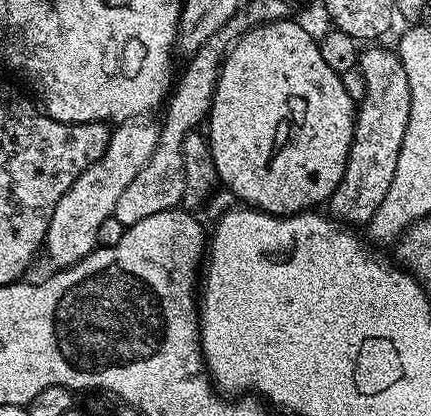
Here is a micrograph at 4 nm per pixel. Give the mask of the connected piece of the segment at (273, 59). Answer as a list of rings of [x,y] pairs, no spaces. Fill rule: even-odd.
[[[293,21],[265,22],[262,26],[253,27],[238,42],[233,43],[233,47],[229,49],[229,55],[225,58],[225,63],[221,66],[221,75],[217,81],[215,96],[207,119],[207,127],[209,126],[207,139],[218,179],[229,185],[229,190],[235,197],[245,201],[242,203],[264,210],[266,214],[280,214],[282,216],[312,211],[314,208],[320,207],[317,206],[320,202],[321,205],[328,203],[329,199],[333,197],[335,188],[343,180],[347,156],[353,143],[355,123],[355,98],[353,102],[348,88],[345,87],[344,80],[346,79],[340,73],[333,71],[330,65],[323,60],[318,39],[313,39],[299,23]]]

